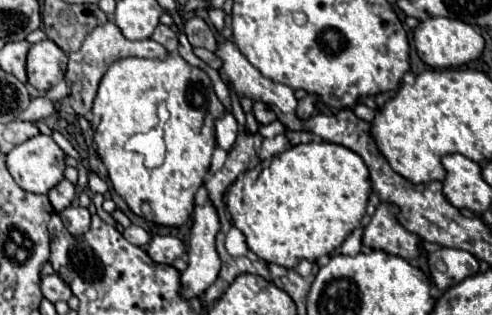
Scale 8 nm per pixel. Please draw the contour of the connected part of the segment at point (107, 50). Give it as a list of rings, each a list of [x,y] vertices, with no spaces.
[[[108,21],[106,25],[98,25],[98,29],[94,29],[86,41],[82,43],[82,47],[76,51],[76,53],[70,53],[68,55],[70,61],[68,61],[68,69],[66,69],[66,85],[70,89],[68,93],[68,99],[70,99],[70,105],[72,109],[78,113],[78,115],[88,115],[92,111],[92,101],[96,97],[96,91],[98,91],[98,83],[102,79],[102,75],[106,73],[106,69],[118,61],[118,59],[124,59],[124,57],[150,57],[150,59],[166,59],[168,57],[168,51],[156,43],[154,39],[144,39],[144,41],[130,41],[122,35],[122,31],[118,29],[116,23]]]

